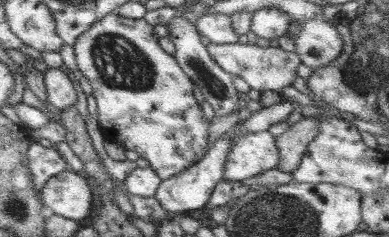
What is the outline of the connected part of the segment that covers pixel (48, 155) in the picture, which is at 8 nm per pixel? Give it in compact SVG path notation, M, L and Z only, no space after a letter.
M32 140L28 145L27 156L34 189L38 192L48 179L69 168L56 147L44 147L38 141Z

